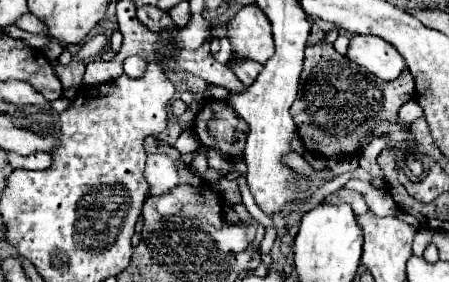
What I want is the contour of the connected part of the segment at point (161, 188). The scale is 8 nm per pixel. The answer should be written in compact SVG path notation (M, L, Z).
M152 153L148 155L146 165L150 165L150 169L146 169L146 179L150 183L150 195L166 193L178 185L178 179L180 179L178 163L172 161L170 155Z

